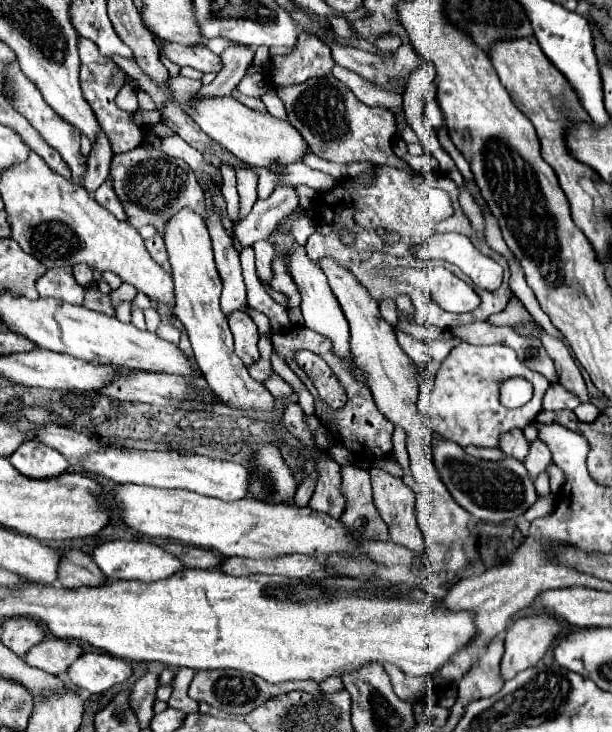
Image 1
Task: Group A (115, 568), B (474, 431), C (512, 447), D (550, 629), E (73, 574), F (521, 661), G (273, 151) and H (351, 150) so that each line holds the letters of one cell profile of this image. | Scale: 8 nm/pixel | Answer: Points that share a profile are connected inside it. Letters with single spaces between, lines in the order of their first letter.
A
B
C
D F
E
G
H

